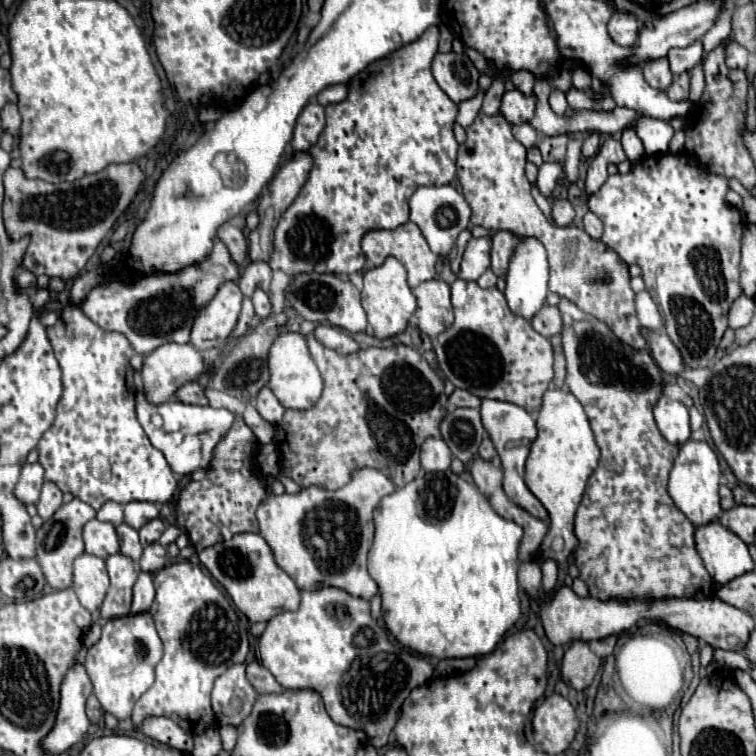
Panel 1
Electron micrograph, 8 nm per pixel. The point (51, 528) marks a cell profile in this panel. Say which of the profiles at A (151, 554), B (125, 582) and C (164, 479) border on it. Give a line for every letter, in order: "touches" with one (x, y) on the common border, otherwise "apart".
A: apart
B: apart
C: touches (86, 502)

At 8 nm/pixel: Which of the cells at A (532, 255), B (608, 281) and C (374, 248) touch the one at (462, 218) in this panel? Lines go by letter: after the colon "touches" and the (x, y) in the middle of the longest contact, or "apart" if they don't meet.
A: apart
B: touches (467, 203)
C: touches (425, 240)

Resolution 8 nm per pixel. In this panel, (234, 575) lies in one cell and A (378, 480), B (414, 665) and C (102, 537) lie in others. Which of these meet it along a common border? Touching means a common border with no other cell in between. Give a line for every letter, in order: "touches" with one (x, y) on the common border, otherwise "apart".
A: touches (277, 562)
B: touches (287, 610)
C: apart

